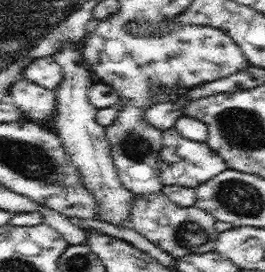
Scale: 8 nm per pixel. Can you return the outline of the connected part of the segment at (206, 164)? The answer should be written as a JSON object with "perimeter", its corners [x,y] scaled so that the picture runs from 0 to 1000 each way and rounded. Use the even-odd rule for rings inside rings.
{"perimeter":[[[668,463],[623,482],[619,500],[626,529],[600,592],[626,684],[694,680],[709,691],[747,691],[868,618],[857,592],[804,551],[796,533],[777,529],[777,518],[755,522],[694,500]]]}

